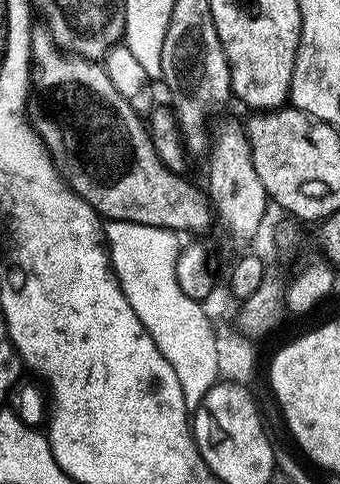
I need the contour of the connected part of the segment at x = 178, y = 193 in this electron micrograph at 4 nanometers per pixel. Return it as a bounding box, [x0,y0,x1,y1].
[31,25,213,232]

